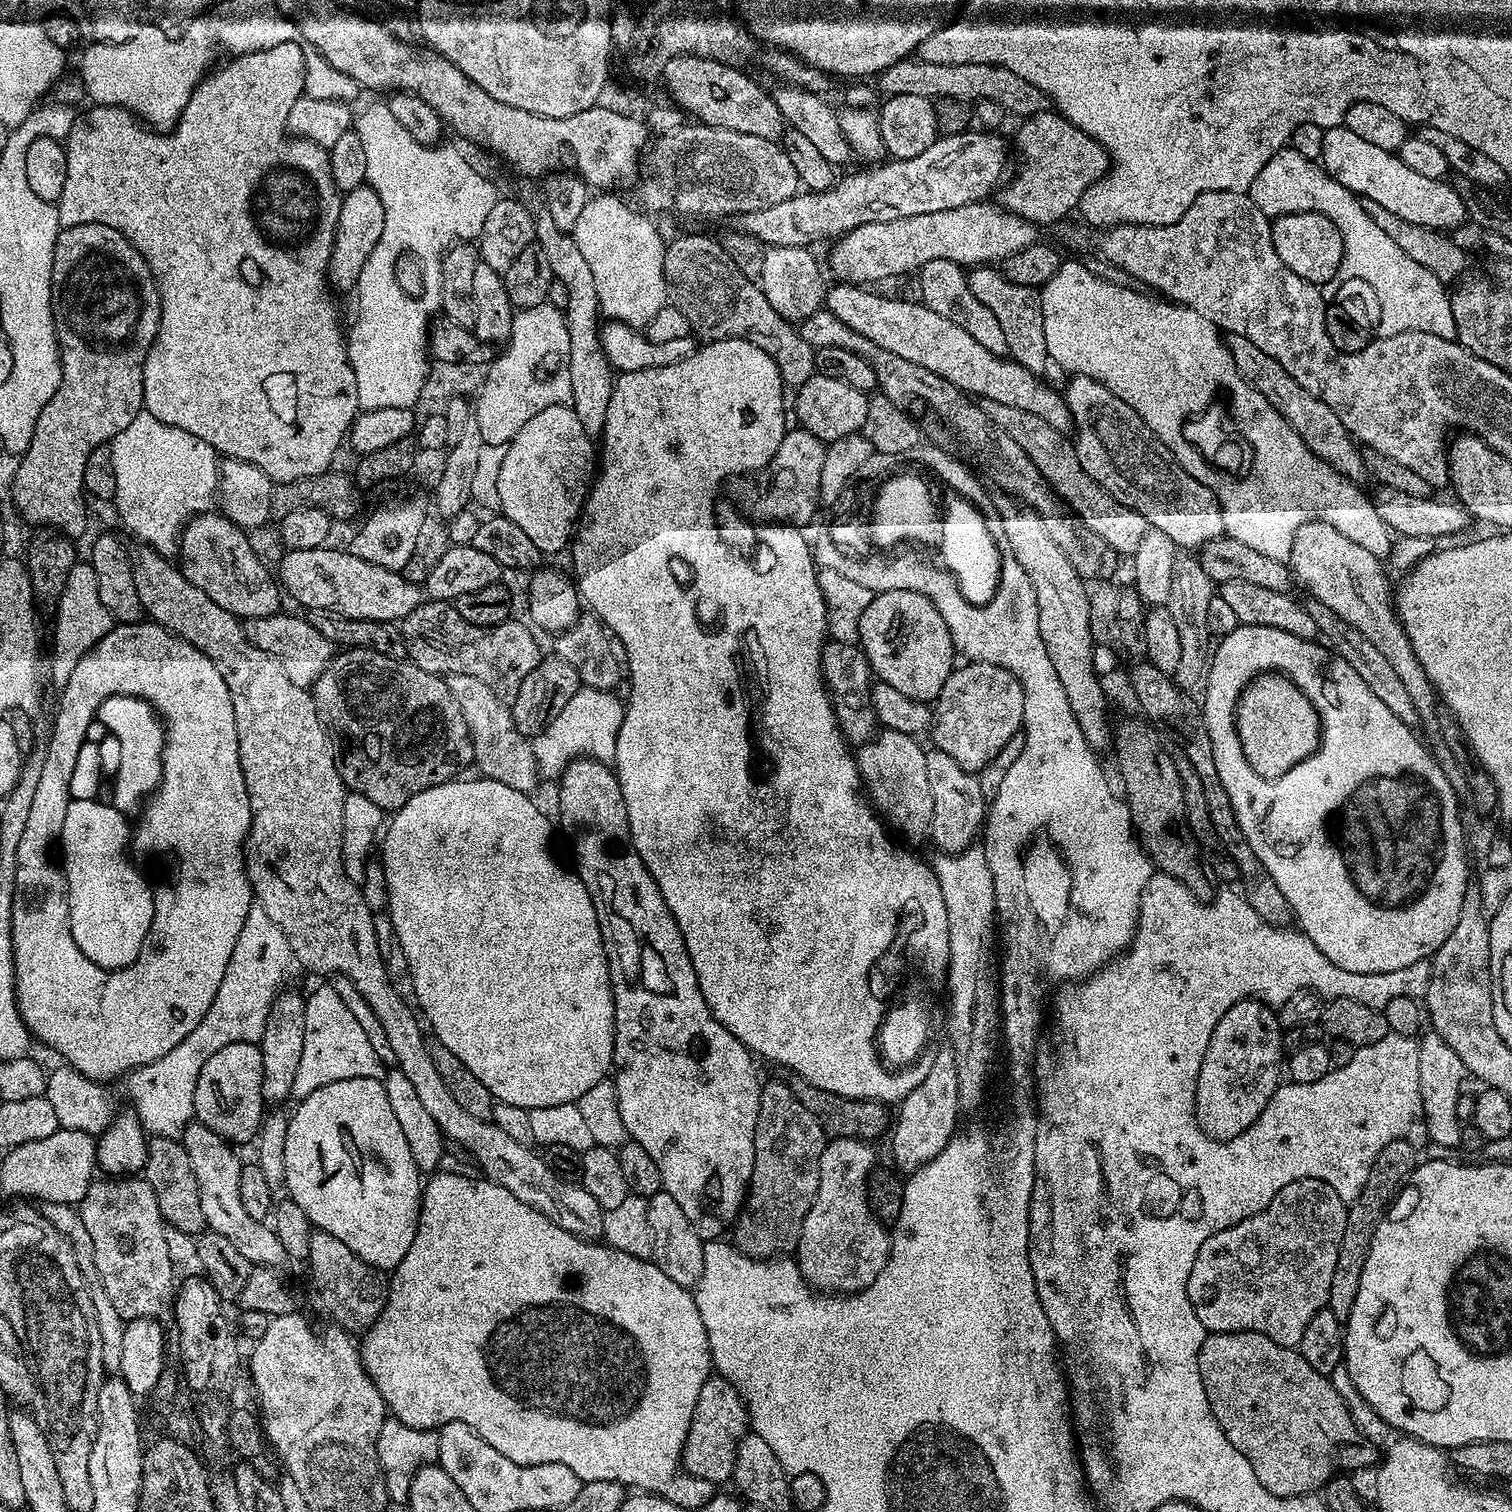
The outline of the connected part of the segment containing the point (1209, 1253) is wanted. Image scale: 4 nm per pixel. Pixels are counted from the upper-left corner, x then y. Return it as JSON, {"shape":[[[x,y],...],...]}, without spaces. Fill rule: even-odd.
{"shape":[[[1302,1178],[1298,1182],[1290,1182],[1290,1186],[1282,1186],[1282,1190],[1278,1190],[1278,1194],[1272,1199],[1270,1206],[1266,1206],[1266,1210],[1245,1220],[1239,1220],[1226,1230],[1214,1232],[1210,1238],[1206,1238],[1206,1242],[1202,1242],[1202,1250],[1198,1250],[1198,1258],[1194,1258],[1194,1266],[1190,1270],[1188,1279],[1188,1297],[1194,1306],[1194,1314],[1198,1318],[1198,1322],[1202,1322],[1202,1326],[1209,1333],[1257,1332],[1278,1342],[1278,1346],[1287,1348],[1299,1346],[1310,1318],[1314,1318],[1314,1314],[1318,1314],[1328,1307],[1330,1286],[1334,1282],[1334,1266],[1338,1266],[1338,1252],[1342,1250],[1342,1238],[1346,1234],[1348,1210],[1349,1205],[1344,1204],[1342,1198],[1338,1198],[1336,1189],[1331,1188],[1326,1182],[1314,1178]]]}

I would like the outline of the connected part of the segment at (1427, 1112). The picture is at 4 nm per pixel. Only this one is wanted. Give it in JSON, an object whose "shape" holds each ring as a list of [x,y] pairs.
{"shape":[[[1428,1030],[1419,1037],[1418,1078],[1429,1141],[1433,1145],[1442,1147],[1429,1147],[1427,1149],[1429,1152],[1426,1153],[1427,1159],[1452,1160],[1454,1154],[1448,1148],[1455,1149],[1460,1145],[1462,1125],[1457,1117],[1457,1100],[1463,1091],[1462,1082],[1466,1080],[1466,1073],[1462,1066],[1462,1058],[1458,1058],[1458,1054],[1454,1054],[1454,1050],[1450,1050],[1450,1046],[1446,1046],[1446,1042],[1437,1032]]]}

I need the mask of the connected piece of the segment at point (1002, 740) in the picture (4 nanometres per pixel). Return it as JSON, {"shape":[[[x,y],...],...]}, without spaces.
{"shape":[[[964,662],[964,665],[953,667],[950,678],[946,678],[946,686],[934,701],[934,719],[930,729],[930,737],[937,749],[944,751],[958,762],[966,771],[976,774],[990,762],[1021,731],[1024,723],[1024,685],[1013,672],[1000,668],[990,662]]]}

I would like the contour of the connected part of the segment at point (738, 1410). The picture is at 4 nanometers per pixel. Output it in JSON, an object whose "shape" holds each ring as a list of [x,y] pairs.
{"shape":[[[711,1375],[708,1380],[702,1386],[702,1390],[698,1394],[698,1406],[694,1406],[694,1418],[690,1418],[690,1430],[686,1434],[686,1442],[682,1449],[682,1468],[687,1472],[689,1476],[695,1476],[697,1480],[708,1480],[712,1484],[720,1486],[723,1485],[723,1480],[726,1482],[732,1480],[732,1471],[734,1470],[734,1460],[736,1458],[736,1443],[745,1436],[749,1431],[750,1425],[748,1422],[748,1405],[744,1403],[744,1399],[738,1394],[738,1390],[730,1382],[726,1382],[726,1378],[722,1378],[718,1375]]]}

